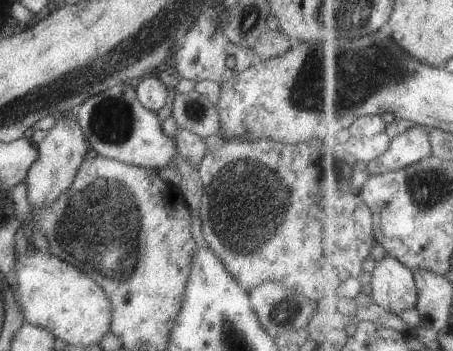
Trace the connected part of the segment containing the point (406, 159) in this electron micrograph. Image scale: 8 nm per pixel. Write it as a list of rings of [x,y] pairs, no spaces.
[[[415,124],[394,138],[389,151],[370,161],[370,172],[375,175],[400,170],[434,154],[432,137],[427,126]]]

